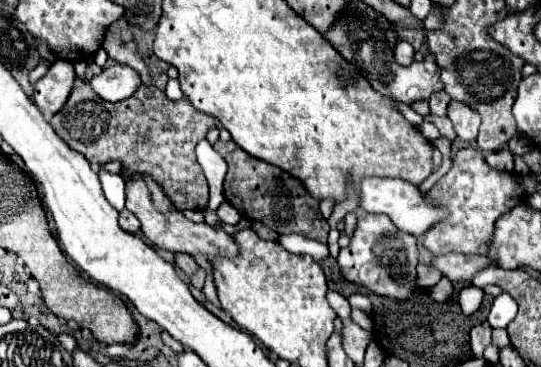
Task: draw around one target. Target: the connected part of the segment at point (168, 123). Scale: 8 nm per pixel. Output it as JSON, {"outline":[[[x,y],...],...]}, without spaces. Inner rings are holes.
{"outline":[[[86,82],[78,84],[68,102],[64,104],[64,108],[60,112],[56,112],[50,120],[50,124],[54,126],[56,134],[76,152],[82,152],[86,156],[86,160],[90,160],[92,164],[104,164],[104,162],[112,162],[118,160],[122,164],[122,178],[132,178],[136,174],[142,176],[150,176],[154,178],[154,182],[158,182],[164,190],[164,194],[170,198],[170,202],[174,204],[176,210],[204,210],[208,204],[208,182],[206,176],[202,174],[202,168],[198,166],[194,148],[200,140],[206,138],[208,130],[218,126],[218,120],[210,114],[204,114],[200,110],[196,110],[188,98],[176,100],[172,102],[170,98],[166,98],[164,90],[156,88],[156,86],[146,86],[140,84],[138,90],[116,104],[110,102],[102,102],[102,98],[98,98],[90,86]]]}

